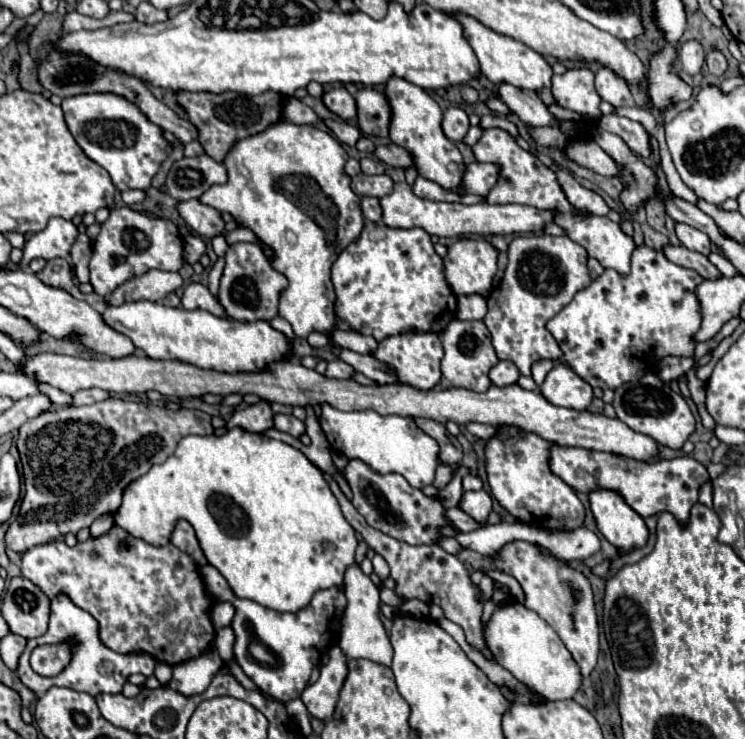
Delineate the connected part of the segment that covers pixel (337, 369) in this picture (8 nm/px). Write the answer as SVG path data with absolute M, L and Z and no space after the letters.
M332 360L328 362L328 368L326 368L326 376L328 378L338 378L338 380L344 380L344 378L352 378L354 376L354 368L342 360Z

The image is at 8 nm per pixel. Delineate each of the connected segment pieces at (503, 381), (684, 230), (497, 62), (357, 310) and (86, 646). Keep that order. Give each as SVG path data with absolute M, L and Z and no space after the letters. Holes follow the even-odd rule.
M500 360L500 362L490 370L488 376L490 376L490 380L492 380L494 386L504 388L504 386L512 386L512 384L516 384L518 378L520 378L520 372L518 372L518 368L516 368L512 362L508 362L508 360Z
M676 224L676 236L686 248L690 248L694 252L702 252L704 256L710 254L710 238L704 232L700 232L688 224Z
M454 14L454 18L464 26L466 38L470 40L470 46L474 48L478 60L480 60L480 70L482 74L494 82L494 84L512 84L516 88L524 88L524 90L532 90L532 92L542 92L544 88L552 86L552 68L546 62L546 58L538 52L534 52L532 48L524 46L522 42L502 36L498 32L492 32L490 28L482 26L478 20L464 16L464 14Z
M366 222L360 238L334 262L332 282L338 296L338 318L376 340L408 332L410 328L440 334L456 312L456 296L452 310L454 292L444 282L442 258L434 252L430 236L422 228L400 230Z
M56 596L50 604L50 626L48 632L44 636L40 636L38 640L30 640L24 654L20 656L18 662L18 676L22 680L22 684L26 684L36 696L42 696L48 688L52 686L64 686L64 688L72 688L72 690L80 690L80 692L88 692L90 696L98 696L98 694L120 694L122 686L126 682L126 678L130 674L144 674L144 676L152 676L154 674L154 666L156 660L152 656L142 656L142 654L134 654L134 656L126 656L126 654L118 654L112 652L110 648L106 648L100 638L98 638L98 622L82 608L74 606L66 596ZM68 638L72 638L74 642L78 642L74 646L72 652L72 662L66 666L66 670L62 670L58 676L54 678L46 678L40 676L32 670L28 658L30 652L40 646L40 644L54 644L54 642L66 642Z

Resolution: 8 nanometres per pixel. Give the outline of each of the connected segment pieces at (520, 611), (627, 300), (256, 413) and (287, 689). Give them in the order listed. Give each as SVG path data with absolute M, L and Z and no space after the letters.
M508 602L504 608L498 608L488 622L484 638L496 662L546 700L568 700L582 686L580 666L574 662L560 636L536 612L522 608L520 602Z
M646 244L634 250L632 272L628 276L620 276L616 270L604 270L590 286L582 288L574 300L564 306L558 316L550 318L546 328L556 338L564 362L592 388L614 390L624 382L636 382L642 376L654 372L654 360L662 360L664 356L694 356L696 348L696 332L702 324L700 302L696 296L698 284L704 278L690 268L678 266L658 250L648 248Z
M260 400L258 404L252 404L248 408L240 408L232 414L232 418L226 422L226 428L234 428L234 426L242 426L248 432L264 432L266 428L272 428L272 418L274 412L270 408L270 402Z
M210 564L200 566L202 578L206 580L206 588L214 592L220 600L230 600L236 606L236 614L232 620L232 628L236 634L234 642L234 658L238 666L244 670L244 674L260 688L262 694L272 696L280 702L290 702L294 698L300 698L302 690L310 682L310 674L314 668L314 662L318 660L320 652L324 652L326 646L330 646L332 634L338 634L341 628L341 617L347 605L346 596L340 588L328 588L314 594L312 602L296 612L276 612L270 608L262 608L260 604L252 600L240 600L232 594L226 578Z

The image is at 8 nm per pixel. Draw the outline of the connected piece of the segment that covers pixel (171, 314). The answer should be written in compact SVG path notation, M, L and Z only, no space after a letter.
M126 302L120 306L108 304L106 310L102 312L104 322L118 330L120 334L128 336L136 348L144 350L150 358L160 358L160 360L186 360L188 364L198 364L200 368L218 368L220 372L246 372L246 368L262 368L266 360L280 360L286 354L292 354L292 342L276 332L268 322L234 322L226 318L212 316L206 310L184 310L184 308L170 308L158 302Z

